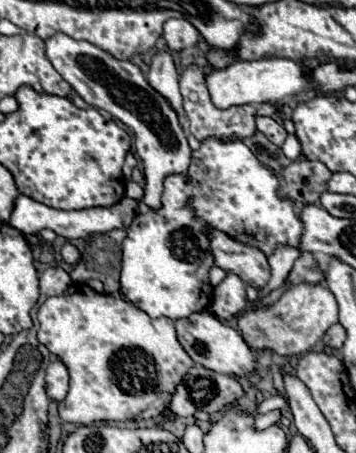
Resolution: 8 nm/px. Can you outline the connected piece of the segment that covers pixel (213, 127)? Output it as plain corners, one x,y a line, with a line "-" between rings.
191,65
181,75
181,95
183,95
183,107
189,119
189,131
199,139
219,139
219,141
233,141
233,139
245,139
255,133
255,107
253,105
241,105
235,109
215,109
211,103
211,97
205,87
205,75
199,67

